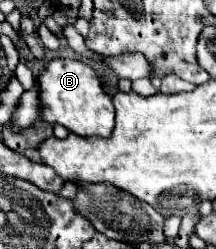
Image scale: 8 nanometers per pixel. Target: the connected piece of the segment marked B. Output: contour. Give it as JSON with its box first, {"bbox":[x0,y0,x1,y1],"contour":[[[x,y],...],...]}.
{"bbox":[37,60,115,136],"contour":[[[51,60],[37,76],[39,108],[45,124],[61,124],[77,136],[109,136],[115,126],[115,108],[111,96],[99,82],[95,70],[81,60]]]}

